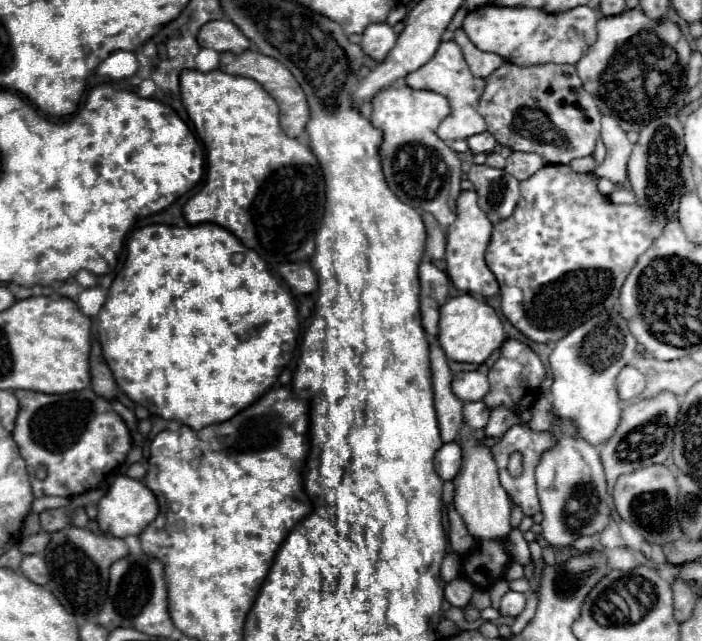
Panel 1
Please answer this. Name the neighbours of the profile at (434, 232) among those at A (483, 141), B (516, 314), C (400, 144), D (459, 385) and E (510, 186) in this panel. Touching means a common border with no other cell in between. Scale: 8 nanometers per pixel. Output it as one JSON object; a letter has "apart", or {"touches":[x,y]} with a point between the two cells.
{"A":"apart","B":"apart","C":{"touches":[436,219]},"D":"apart","E":"apart"}

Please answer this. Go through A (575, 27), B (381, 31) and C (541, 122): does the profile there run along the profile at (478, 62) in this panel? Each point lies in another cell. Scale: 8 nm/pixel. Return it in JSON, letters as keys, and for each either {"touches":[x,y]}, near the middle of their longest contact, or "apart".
{"A":{"touches":[481,49]},"B":"apart","C":{"touches":[494,70]}}

